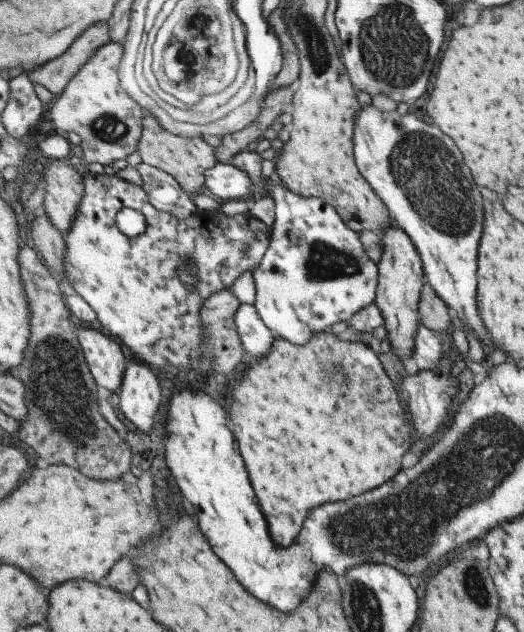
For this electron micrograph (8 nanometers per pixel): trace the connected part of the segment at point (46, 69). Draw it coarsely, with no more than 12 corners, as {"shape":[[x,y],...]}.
{"shape":[[107,22],[90,24],[32,78],[56,96],[107,42]]}

